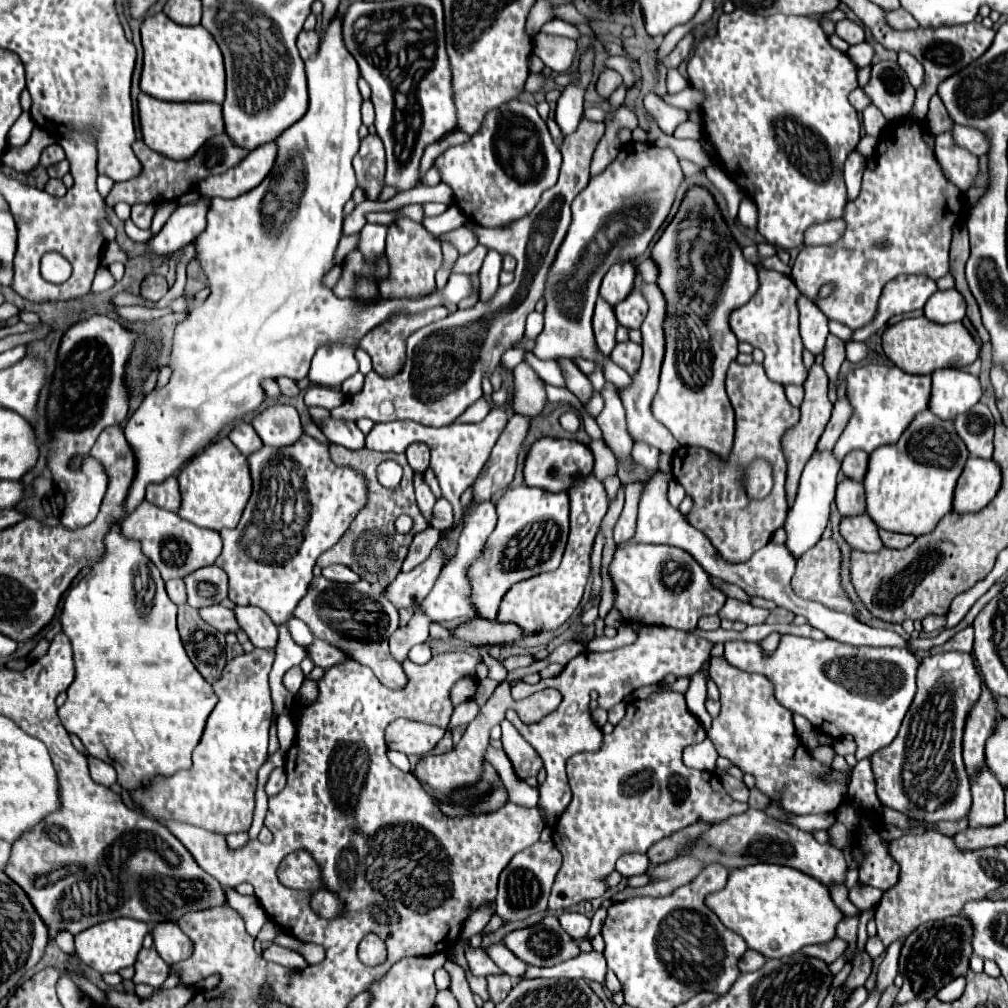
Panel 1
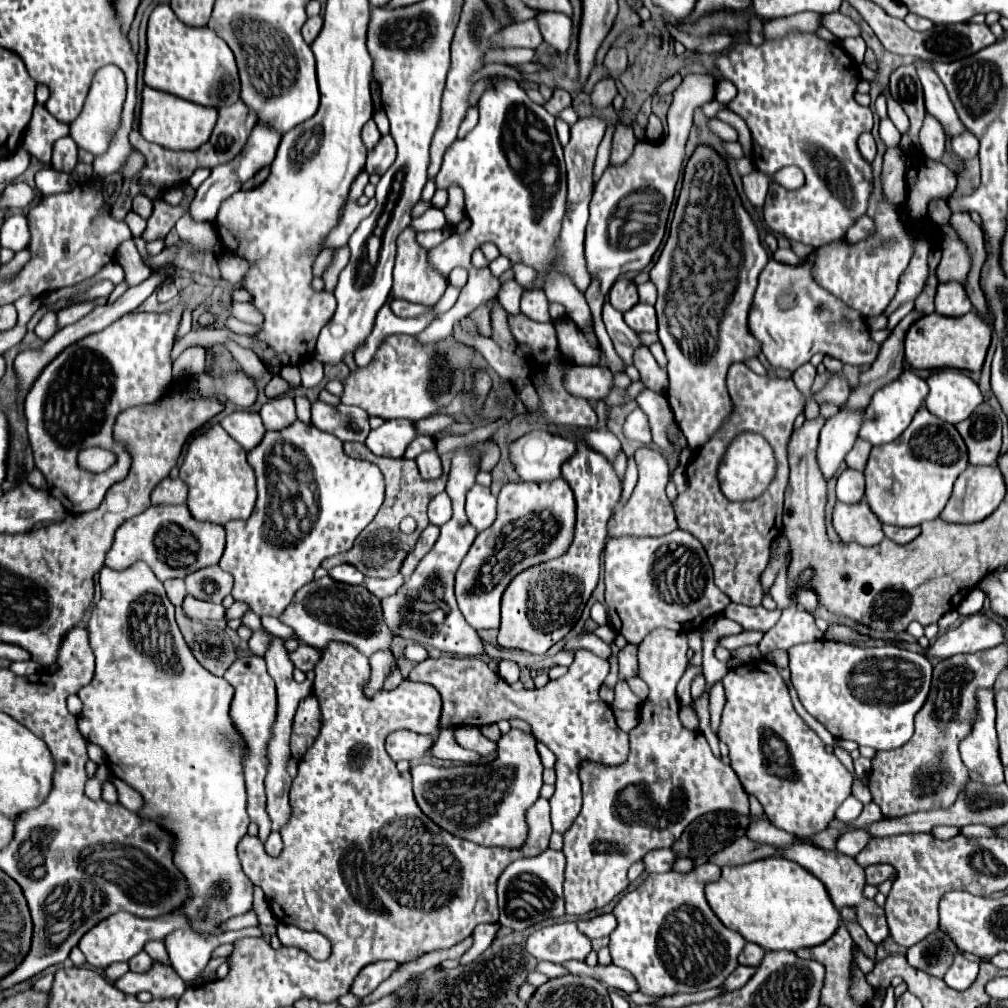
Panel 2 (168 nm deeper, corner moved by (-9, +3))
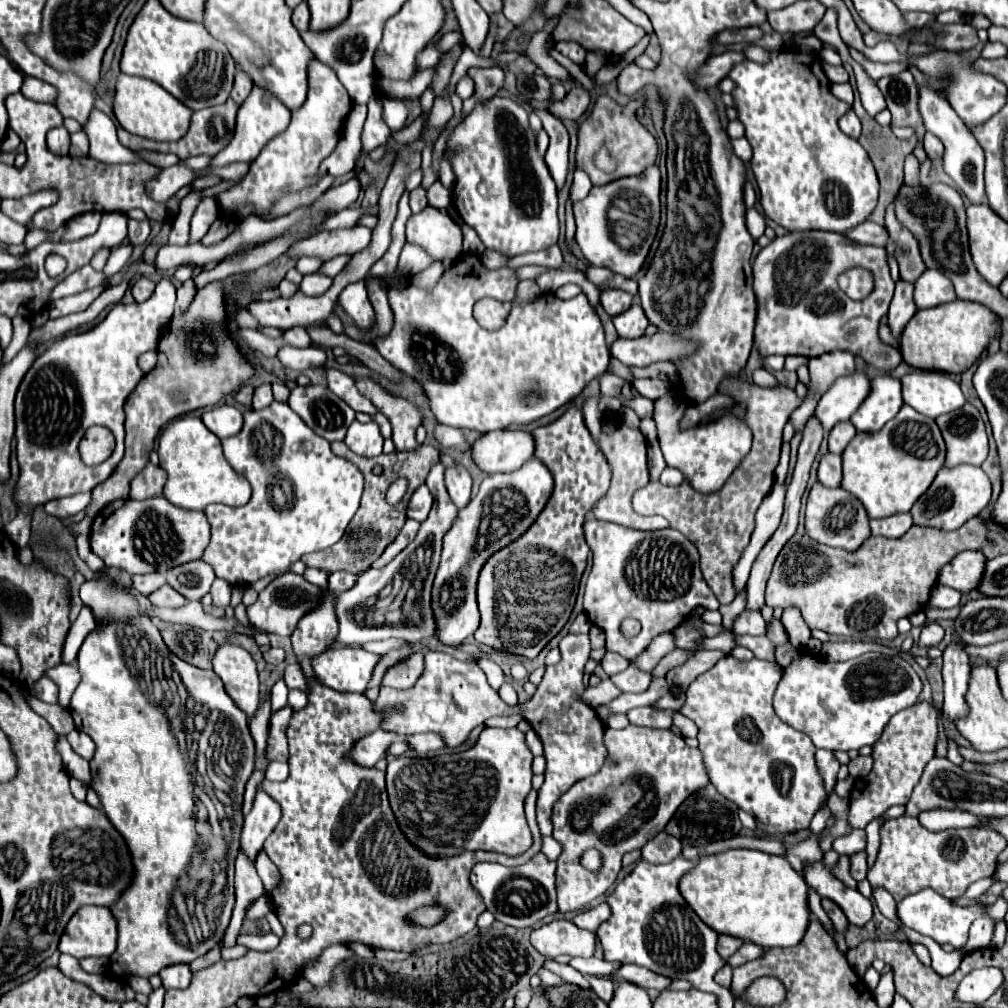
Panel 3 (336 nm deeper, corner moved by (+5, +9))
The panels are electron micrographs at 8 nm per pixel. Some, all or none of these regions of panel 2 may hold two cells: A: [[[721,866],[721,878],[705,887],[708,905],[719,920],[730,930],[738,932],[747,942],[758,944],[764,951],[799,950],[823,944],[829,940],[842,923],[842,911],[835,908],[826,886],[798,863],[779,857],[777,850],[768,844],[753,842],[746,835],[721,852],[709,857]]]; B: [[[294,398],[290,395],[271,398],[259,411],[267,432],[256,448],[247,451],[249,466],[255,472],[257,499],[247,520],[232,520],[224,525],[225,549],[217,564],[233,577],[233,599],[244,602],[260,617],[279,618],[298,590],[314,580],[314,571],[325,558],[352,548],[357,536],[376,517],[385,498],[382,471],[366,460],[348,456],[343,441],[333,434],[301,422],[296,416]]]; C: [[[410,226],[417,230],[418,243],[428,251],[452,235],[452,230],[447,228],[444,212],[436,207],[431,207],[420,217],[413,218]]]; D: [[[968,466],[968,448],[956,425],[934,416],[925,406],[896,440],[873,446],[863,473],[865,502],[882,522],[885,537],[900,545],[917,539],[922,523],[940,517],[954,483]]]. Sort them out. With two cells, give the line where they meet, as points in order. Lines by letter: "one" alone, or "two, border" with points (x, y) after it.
A: two, border (777, 855), (763, 857), (740, 865), (723, 865), (721, 867)
B: two, border (298, 420), (277, 431), (267, 431)
C: two, border (446, 228), (431, 230), (417, 232)
D: two, border (883, 525), (891, 524), (904, 527), (917, 525), (920, 527)

